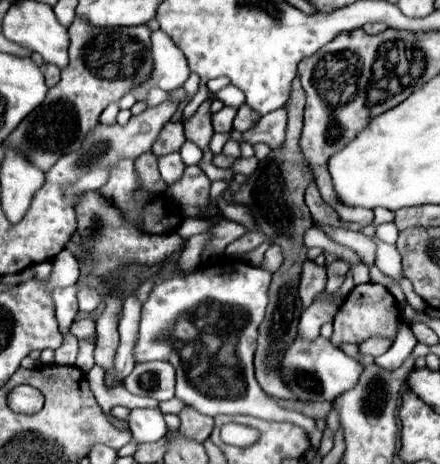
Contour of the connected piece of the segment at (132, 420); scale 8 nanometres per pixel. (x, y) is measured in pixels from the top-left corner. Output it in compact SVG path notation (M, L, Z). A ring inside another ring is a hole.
M159 408L131 410L131 416L127 420L129 420L129 426L131 426L133 440L139 442L139 444L157 442L167 434L167 424L165 424Z

